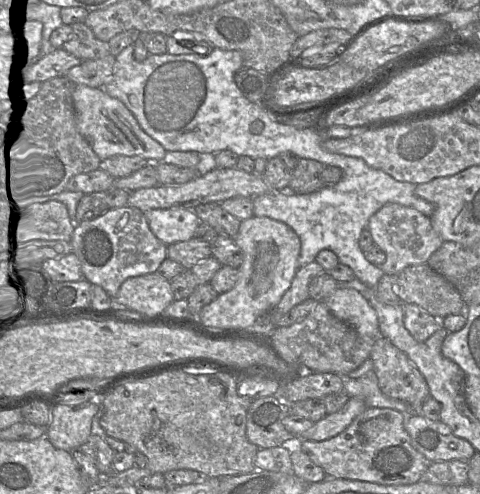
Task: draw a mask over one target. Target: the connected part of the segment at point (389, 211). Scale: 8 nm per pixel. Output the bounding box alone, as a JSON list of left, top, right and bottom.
[367,203,444,276]

